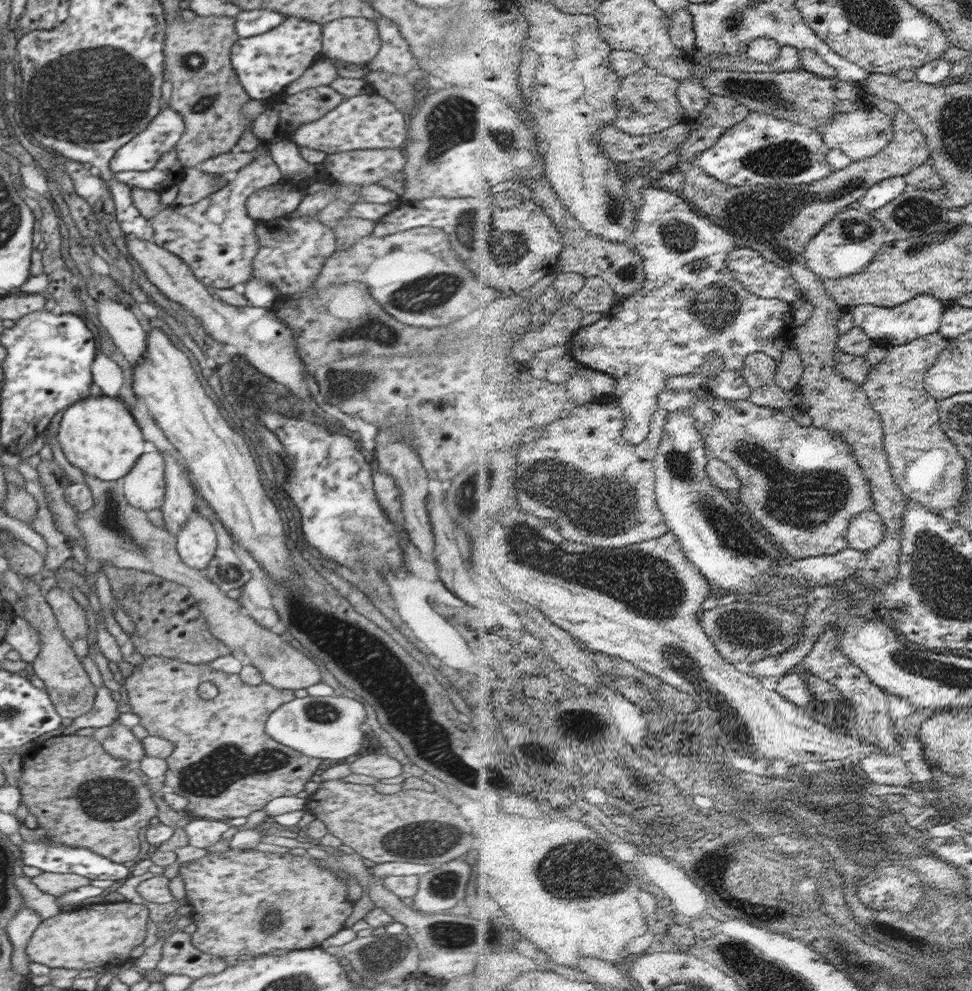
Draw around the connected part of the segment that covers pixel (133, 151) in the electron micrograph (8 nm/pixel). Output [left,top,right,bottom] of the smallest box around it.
[109,108,186,172]

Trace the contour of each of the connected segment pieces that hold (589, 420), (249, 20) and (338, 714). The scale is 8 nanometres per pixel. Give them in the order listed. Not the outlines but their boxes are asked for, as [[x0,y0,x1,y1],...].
[[517,395,671,548],[235,10,285,38],[265,695,366,761]]

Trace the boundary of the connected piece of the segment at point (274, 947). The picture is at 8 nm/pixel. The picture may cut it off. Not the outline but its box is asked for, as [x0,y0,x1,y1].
[179,849,354,959]

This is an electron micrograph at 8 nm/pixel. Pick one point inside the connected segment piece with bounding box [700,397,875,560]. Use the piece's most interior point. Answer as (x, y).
(803, 484)

